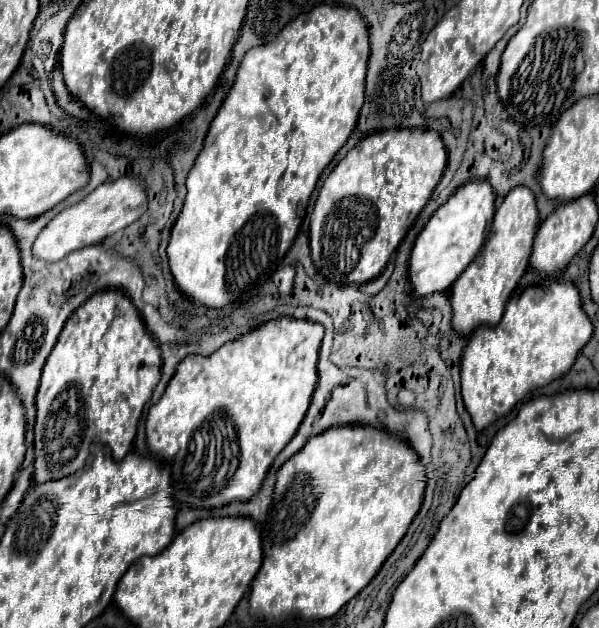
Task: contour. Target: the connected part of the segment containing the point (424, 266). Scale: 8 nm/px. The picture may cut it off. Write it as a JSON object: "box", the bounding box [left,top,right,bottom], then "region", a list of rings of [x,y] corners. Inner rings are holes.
{"box":[410,181,494,297],"region":[[[488,181],[464,183],[426,223],[410,257],[410,283],[418,297],[448,291],[468,263],[478,255],[494,217],[494,193]]]}

